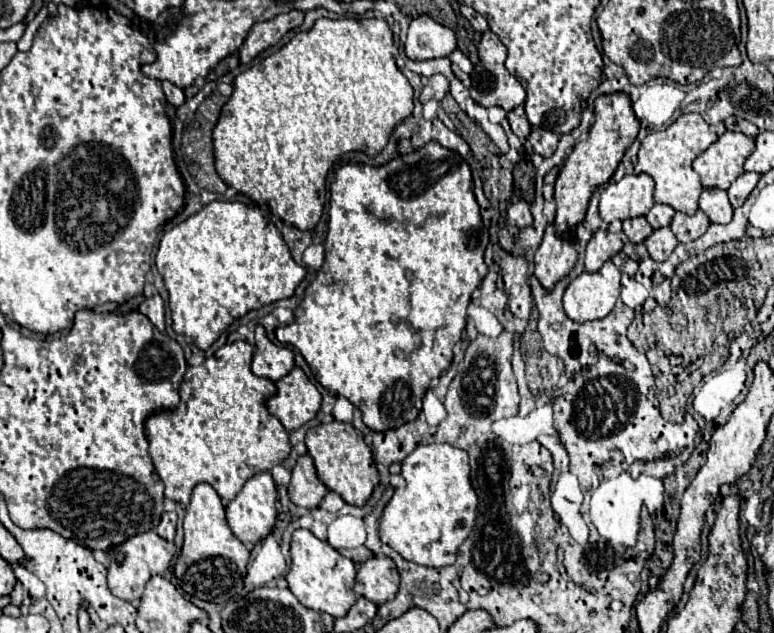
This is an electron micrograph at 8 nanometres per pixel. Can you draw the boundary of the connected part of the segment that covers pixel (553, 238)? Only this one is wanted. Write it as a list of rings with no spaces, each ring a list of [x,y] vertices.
[[[548,225],[544,239],[534,255],[534,275],[540,281],[540,285],[544,285],[544,289],[552,289],[556,281],[566,277],[574,269],[576,259],[578,253],[574,249],[574,243],[570,239],[560,237],[554,231],[554,225]]]

